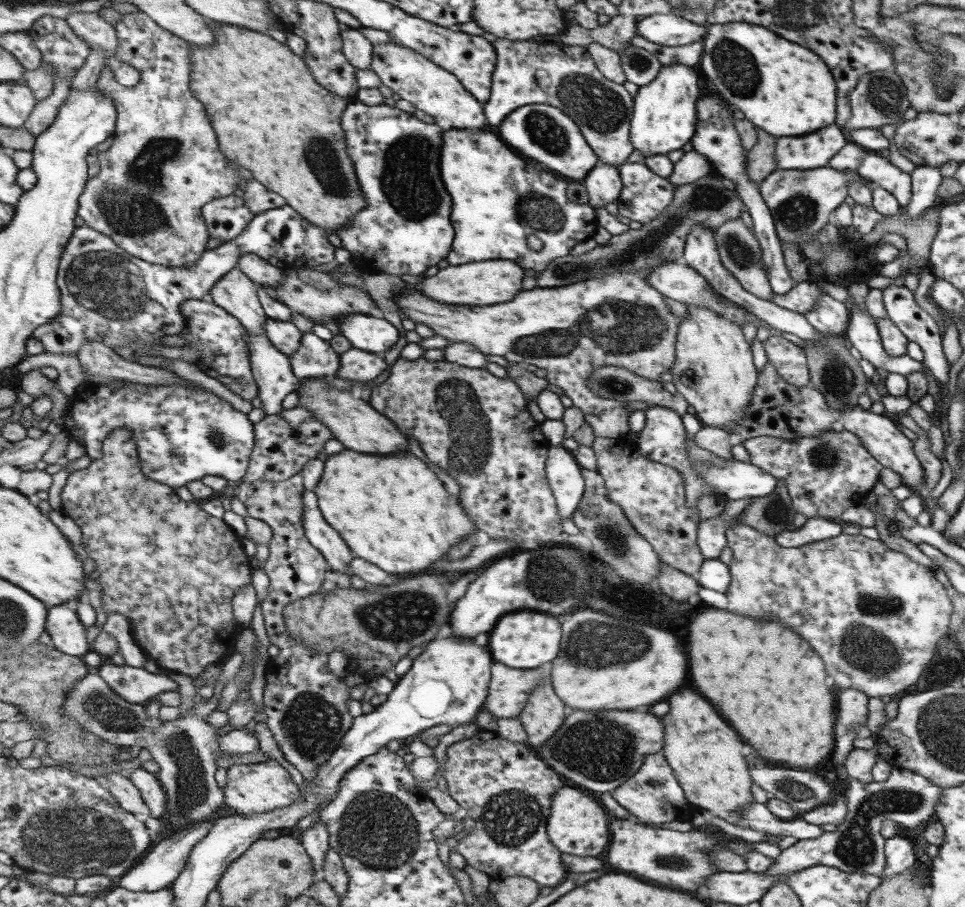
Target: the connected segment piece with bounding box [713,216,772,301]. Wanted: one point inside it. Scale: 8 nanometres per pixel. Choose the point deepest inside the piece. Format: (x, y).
(738, 250)

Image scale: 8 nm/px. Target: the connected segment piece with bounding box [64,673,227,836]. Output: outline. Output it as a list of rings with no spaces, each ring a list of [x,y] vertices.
[[[89,673],[87,677],[83,677],[76,682],[76,685],[73,685],[72,692],[68,694],[67,701],[64,702],[64,713],[79,722],[85,731],[89,731],[113,745],[121,745],[126,749],[131,746],[140,746],[150,752],[152,758],[159,764],[159,771],[155,775],[162,782],[168,796],[167,810],[160,819],[163,824],[162,836],[171,836],[198,822],[212,820],[226,809],[225,788],[218,783],[216,779],[218,769],[214,766],[214,762],[217,760],[215,754],[217,754],[217,750],[221,750],[221,737],[217,736],[215,726],[205,722],[207,716],[213,712],[213,700],[211,700],[211,704],[195,704],[193,714],[182,714],[171,722],[161,722],[158,718],[149,720],[145,707],[146,704],[140,705],[126,701],[99,673]]]

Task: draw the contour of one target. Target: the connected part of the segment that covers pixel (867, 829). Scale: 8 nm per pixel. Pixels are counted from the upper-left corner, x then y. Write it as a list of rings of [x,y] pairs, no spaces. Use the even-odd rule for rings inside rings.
[[[892,766],[883,782],[867,784],[850,779],[845,792],[846,817],[836,830],[823,831],[818,837],[801,839],[785,849],[763,872],[763,875],[791,875],[811,866],[829,866],[847,874],[871,874],[880,877],[885,870],[884,838],[880,834],[882,821],[893,821],[907,828],[920,830],[929,821],[935,821],[934,806],[943,788],[914,772]]]

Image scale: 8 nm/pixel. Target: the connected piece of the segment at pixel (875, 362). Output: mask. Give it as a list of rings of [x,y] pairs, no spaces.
[[[853,283],[847,286],[852,302],[848,305],[849,318],[843,334],[849,344],[859,351],[861,358],[868,360],[880,373],[896,372],[907,376],[920,371],[922,362],[906,357],[889,356],[880,343],[880,336],[874,318],[867,312],[865,295],[869,289],[867,283]]]

